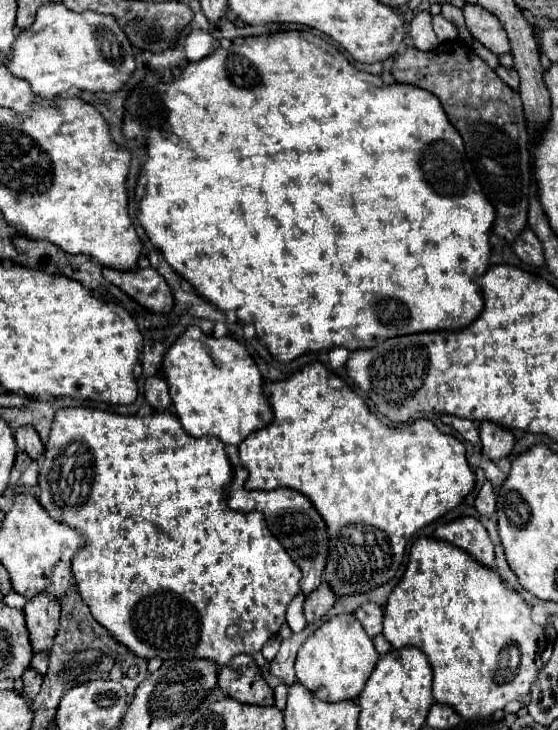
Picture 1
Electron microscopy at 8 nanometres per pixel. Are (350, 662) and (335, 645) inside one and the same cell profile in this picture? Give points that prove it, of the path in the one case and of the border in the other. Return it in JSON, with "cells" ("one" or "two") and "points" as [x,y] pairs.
{"cells":"one","points":[[348,649]]}

